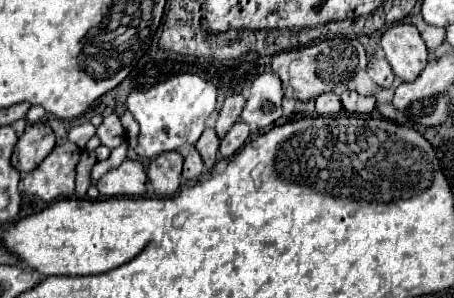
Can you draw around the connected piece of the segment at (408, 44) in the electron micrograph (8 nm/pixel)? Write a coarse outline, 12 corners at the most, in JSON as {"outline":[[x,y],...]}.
{"outline":[[393,25],[381,37],[397,77],[413,81],[427,65],[415,25]]}

